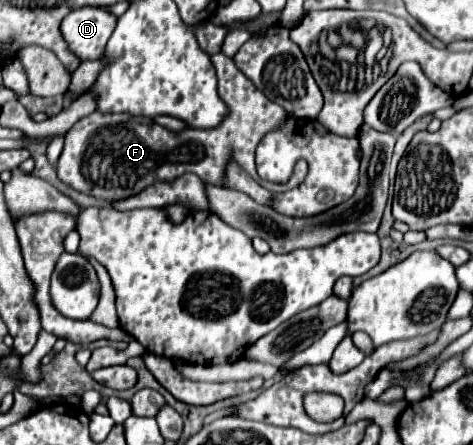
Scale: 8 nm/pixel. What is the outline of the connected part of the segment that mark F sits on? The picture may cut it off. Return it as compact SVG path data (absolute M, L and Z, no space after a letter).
M223 52L213 54L211 62L219 80L219 96L229 106L229 116L221 126L213 130L187 126L181 132L171 132L145 116L95 110L75 122L75 128L71 128L65 136L65 148L57 160L57 174L61 182L105 202L113 202L139 194L145 186L157 180L173 180L185 170L197 174L205 184L219 186L231 158L259 182L261 178L255 170L255 146L263 134L273 130L285 118L287 112L267 100Z

